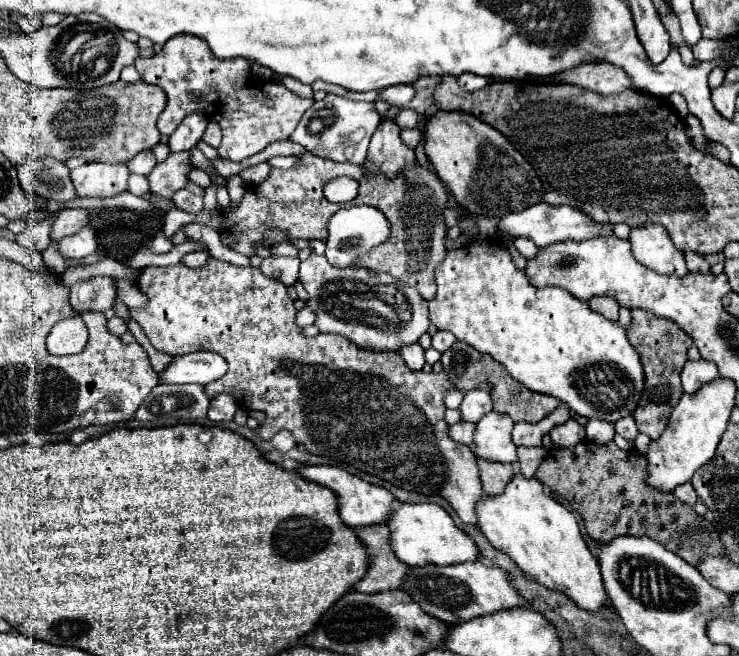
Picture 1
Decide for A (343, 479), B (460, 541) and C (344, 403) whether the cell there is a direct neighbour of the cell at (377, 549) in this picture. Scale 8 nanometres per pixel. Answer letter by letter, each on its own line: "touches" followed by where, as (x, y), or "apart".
A: touches (369, 525)
B: touches (390, 547)
C: apart

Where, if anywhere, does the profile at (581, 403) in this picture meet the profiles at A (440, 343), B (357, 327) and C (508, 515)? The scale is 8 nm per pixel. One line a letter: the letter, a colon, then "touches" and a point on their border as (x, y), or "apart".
A: touches (450, 332)
B: touches (428, 312)
C: apart

